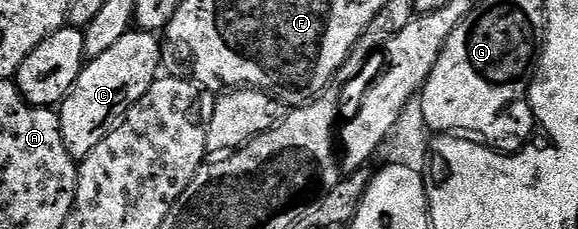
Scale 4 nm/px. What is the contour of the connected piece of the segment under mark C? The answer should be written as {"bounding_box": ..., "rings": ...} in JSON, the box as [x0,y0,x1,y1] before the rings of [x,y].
{"bounding_box":[58,31,162,162],"rings":[[[129,31],[118,39],[118,43],[114,43],[114,47],[110,47],[110,51],[91,58],[85,64],[74,87],[58,106],[62,143],[66,143],[66,151],[70,151],[76,162],[90,155],[90,151],[94,151],[94,147],[98,147],[98,143],[110,135],[110,131],[124,122],[130,107],[134,107],[134,103],[138,103],[138,99],[150,91],[162,73],[160,53],[162,57],[162,41],[157,34]]]}

